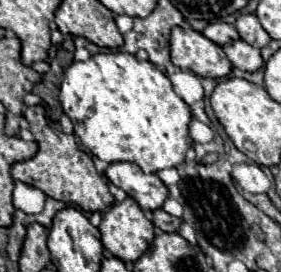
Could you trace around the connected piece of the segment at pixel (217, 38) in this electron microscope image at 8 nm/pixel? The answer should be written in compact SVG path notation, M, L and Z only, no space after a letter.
M218 21L218 23L208 25L202 33L204 33L210 41L214 41L214 43L218 43L218 45L226 45L226 43L238 39L236 27L234 27L234 25L228 25L228 23L224 23L224 21Z

